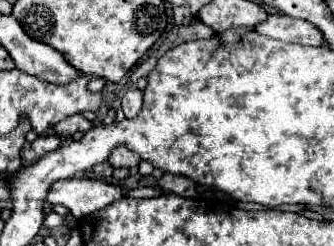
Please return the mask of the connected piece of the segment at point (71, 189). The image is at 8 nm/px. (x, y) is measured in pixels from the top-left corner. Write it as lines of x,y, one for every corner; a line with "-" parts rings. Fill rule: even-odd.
71,178
57,182
57,192
53,188
47,196
47,202
63,204
71,210
75,218
83,218
91,212
103,210
113,202
125,198
127,192
129,190
123,186
113,186
98,179

